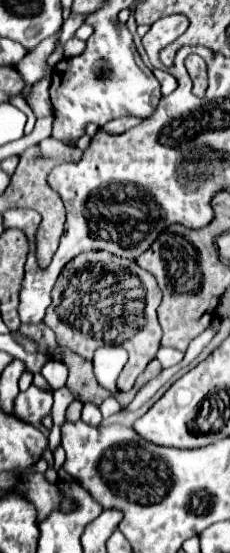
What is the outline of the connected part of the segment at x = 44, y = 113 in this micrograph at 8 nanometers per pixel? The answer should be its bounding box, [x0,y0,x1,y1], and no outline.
[28,77,52,117]

